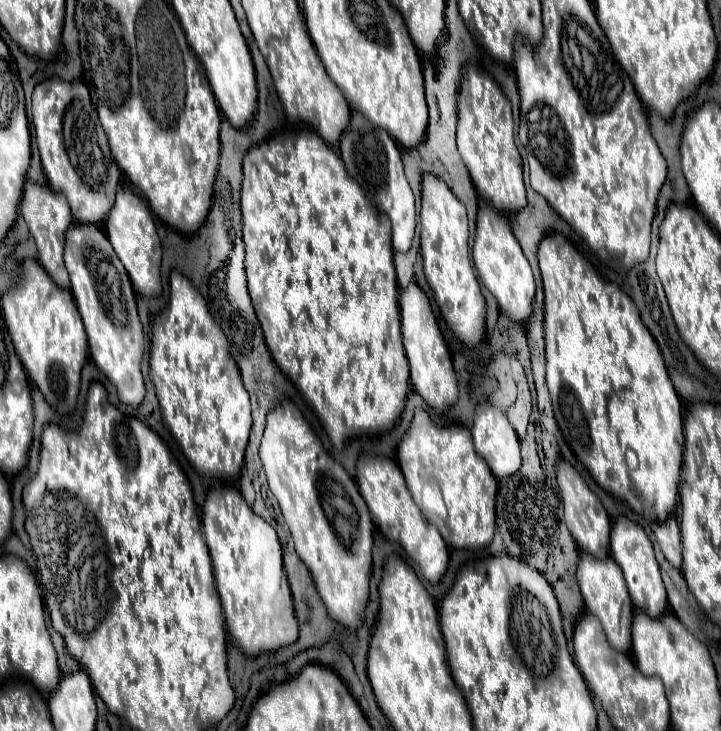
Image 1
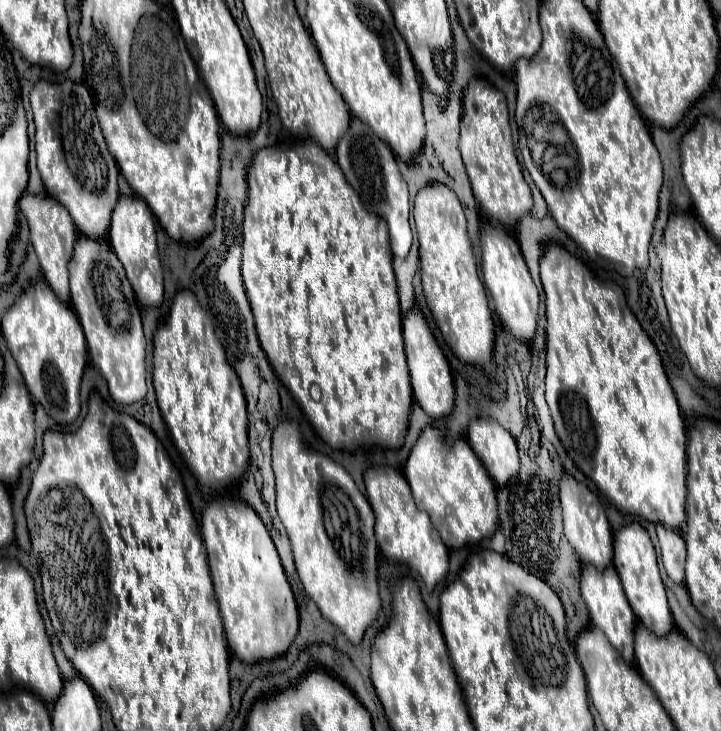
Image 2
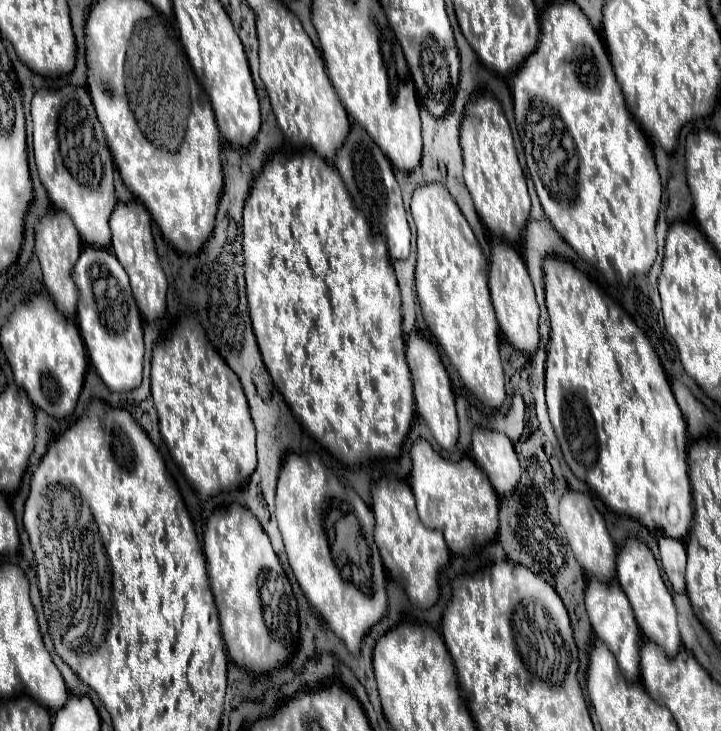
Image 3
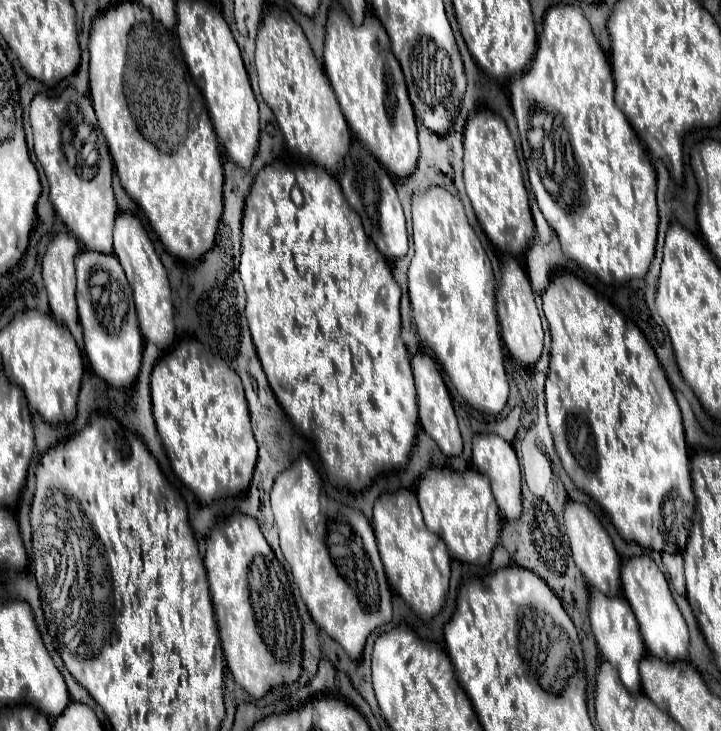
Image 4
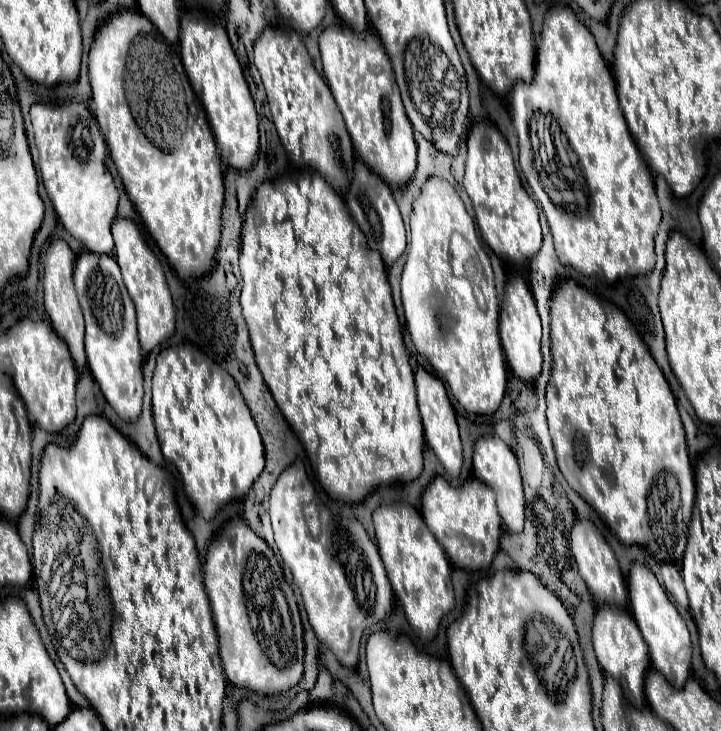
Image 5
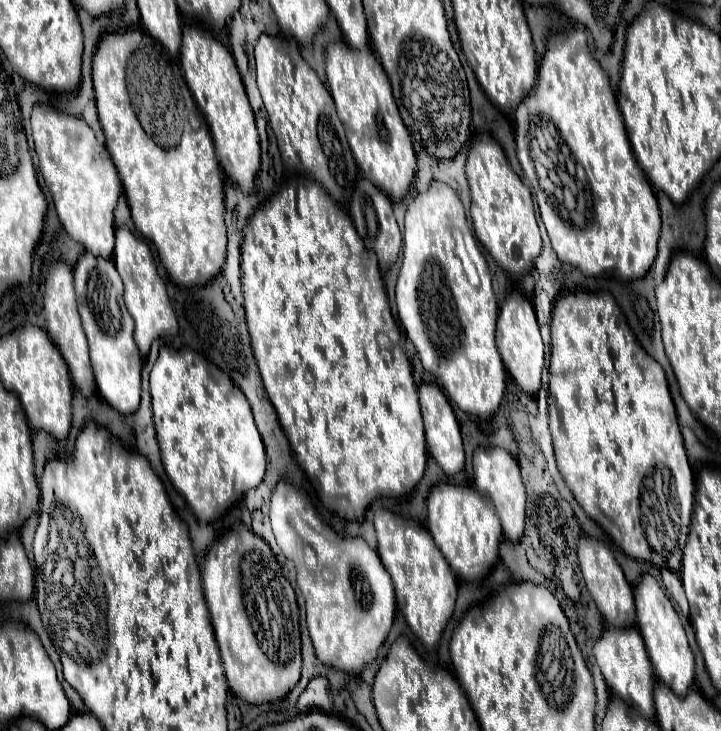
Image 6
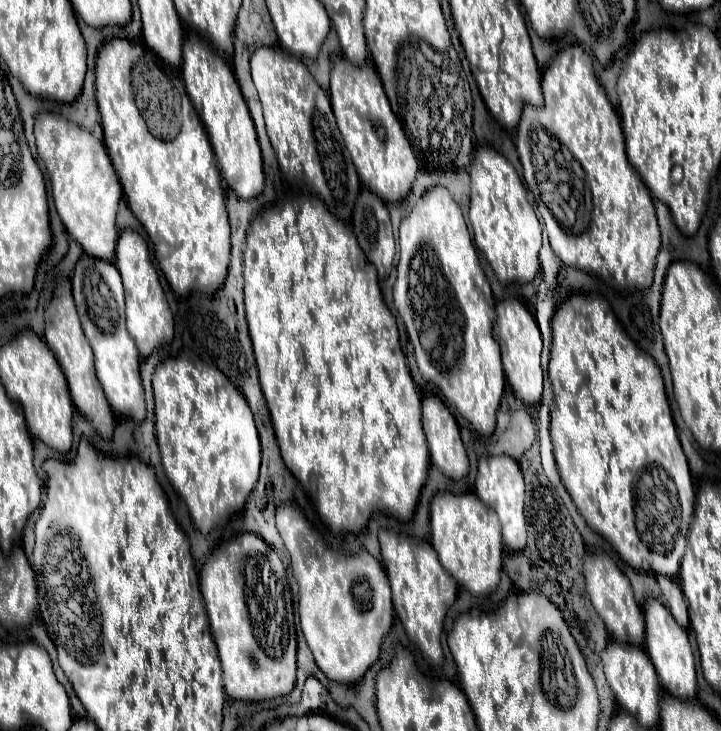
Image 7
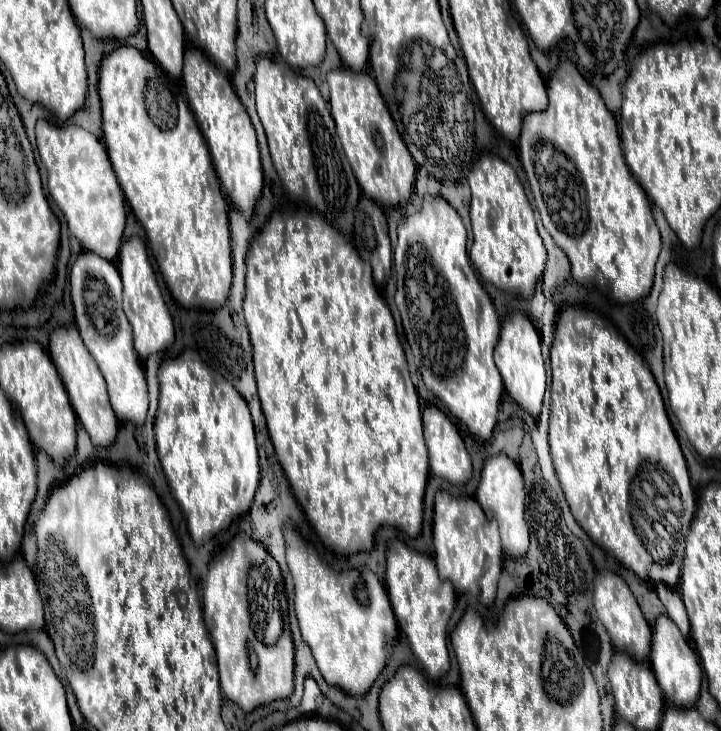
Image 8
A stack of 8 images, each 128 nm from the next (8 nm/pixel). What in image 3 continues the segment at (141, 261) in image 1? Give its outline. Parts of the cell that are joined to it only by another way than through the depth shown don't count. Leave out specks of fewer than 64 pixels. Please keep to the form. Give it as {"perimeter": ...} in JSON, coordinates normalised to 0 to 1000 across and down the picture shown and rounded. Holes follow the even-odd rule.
{"perimeter":[[[166,276],[153,295],[153,315],[155,315],[155,342],[180,378],[183,402],[189,408],[197,435],[205,440],[219,440],[219,438],[225,440],[230,435],[233,386],[230,386],[230,375],[225,372],[222,356],[216,350],[211,312],[208,312],[208,293],[194,276],[178,276],[178,279]]]}

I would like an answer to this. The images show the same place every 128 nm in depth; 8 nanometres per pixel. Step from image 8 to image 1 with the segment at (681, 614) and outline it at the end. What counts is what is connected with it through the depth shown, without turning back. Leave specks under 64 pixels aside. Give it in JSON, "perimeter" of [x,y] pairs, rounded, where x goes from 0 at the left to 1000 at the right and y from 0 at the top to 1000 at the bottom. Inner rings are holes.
{"perimeter":[[[926,709],[924,714],[904,717],[904,725],[910,731],[910,739],[913,739],[915,752],[924,761],[924,766],[935,777],[943,777],[946,774],[946,739],[943,739],[940,714],[935,709]]]}

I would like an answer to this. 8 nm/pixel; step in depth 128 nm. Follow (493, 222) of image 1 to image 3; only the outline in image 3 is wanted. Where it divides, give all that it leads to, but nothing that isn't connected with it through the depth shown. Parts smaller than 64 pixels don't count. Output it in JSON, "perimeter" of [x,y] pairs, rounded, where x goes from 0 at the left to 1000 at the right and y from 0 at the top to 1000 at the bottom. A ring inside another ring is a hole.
{"perimeter":[[[688,328],[682,334],[682,361],[680,361],[680,402],[688,424],[688,435],[693,443],[696,457],[702,465],[724,484],[738,487],[746,476],[749,457],[746,457],[746,413],[741,405],[741,391],[732,378],[730,361],[721,347],[702,331]]]}

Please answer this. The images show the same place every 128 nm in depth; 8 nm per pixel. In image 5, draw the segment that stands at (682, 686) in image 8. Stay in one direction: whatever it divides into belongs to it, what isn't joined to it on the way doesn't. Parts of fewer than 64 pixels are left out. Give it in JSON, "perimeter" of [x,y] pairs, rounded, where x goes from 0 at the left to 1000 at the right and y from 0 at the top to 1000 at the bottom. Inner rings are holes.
{"perimeter":[[[879,772],[874,780],[874,793],[871,793],[871,807],[874,807],[874,829],[877,829],[877,843],[902,886],[902,903],[904,911],[921,922],[921,927],[935,938],[946,941],[951,930],[957,927],[957,900],[960,900],[960,881],[957,881],[957,867],[951,859],[951,851],[940,840],[938,829],[929,824],[926,813],[904,785],[904,780],[893,772]]]}

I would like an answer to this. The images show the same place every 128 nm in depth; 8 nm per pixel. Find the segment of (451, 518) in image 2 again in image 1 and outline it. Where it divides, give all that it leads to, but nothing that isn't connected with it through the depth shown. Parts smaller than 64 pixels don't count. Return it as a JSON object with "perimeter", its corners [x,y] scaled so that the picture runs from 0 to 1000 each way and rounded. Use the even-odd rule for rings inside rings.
{"perimeter":[[[577,561],[571,583],[552,610],[552,635],[555,635],[555,643],[563,654],[566,670],[580,692],[588,689],[585,673],[588,673],[591,651],[599,651],[605,657],[621,706],[619,706],[619,711],[613,711],[599,700],[591,700],[591,703],[596,706],[596,711],[602,711],[607,717],[610,731],[616,733],[616,739],[624,750],[669,750],[669,747],[677,747],[682,741],[685,720],[688,720],[688,665],[691,662],[688,662],[688,654],[682,651],[677,635],[671,635],[671,627],[663,624],[660,616],[655,613],[655,594],[649,591],[649,585],[632,583],[632,580],[619,583],[619,585],[605,583],[588,561]]]}

